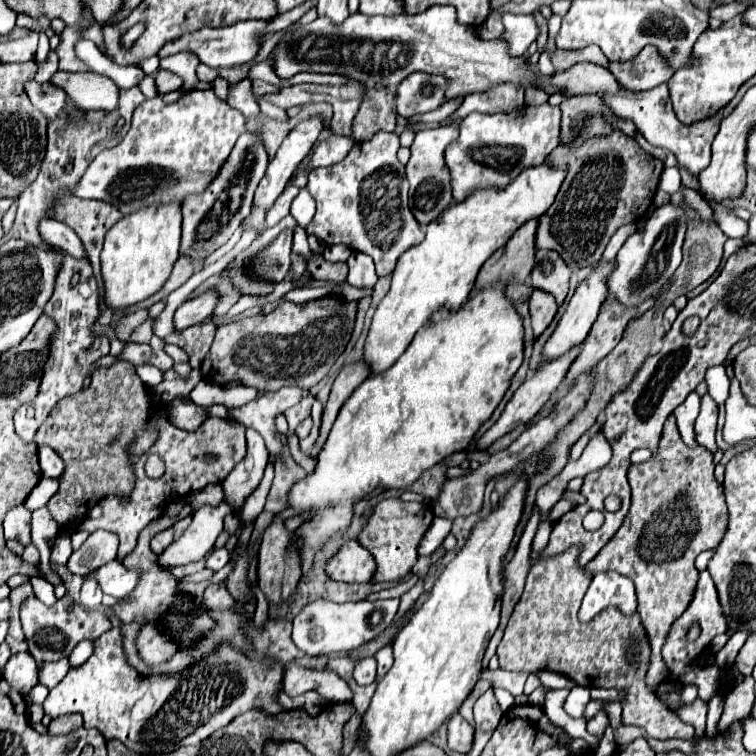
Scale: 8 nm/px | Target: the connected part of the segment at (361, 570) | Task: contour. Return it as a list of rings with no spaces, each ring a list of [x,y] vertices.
[[[348,540],[338,554],[328,560],[324,570],[338,582],[368,582],[374,572],[374,560],[356,540]]]

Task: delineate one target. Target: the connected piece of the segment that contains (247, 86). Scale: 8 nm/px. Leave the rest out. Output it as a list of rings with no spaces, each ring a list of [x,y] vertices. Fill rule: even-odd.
[[[242,80],[238,84],[232,84],[228,88],[228,94],[230,94],[228,104],[234,110],[242,112],[244,116],[258,116],[258,104],[254,100],[254,92],[252,92],[250,80]]]

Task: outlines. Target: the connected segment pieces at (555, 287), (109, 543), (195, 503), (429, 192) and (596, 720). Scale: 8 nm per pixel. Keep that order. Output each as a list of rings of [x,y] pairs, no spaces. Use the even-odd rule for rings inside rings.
[[[552,250],[536,252],[536,266],[532,270],[534,288],[552,294],[556,302],[562,304],[568,294],[568,280],[570,280],[570,268],[556,252]]]
[[[96,530],[88,536],[88,540],[74,550],[74,554],[68,560],[68,570],[72,574],[86,576],[100,566],[116,560],[118,554],[118,536],[106,530]]]
[[[209,484],[204,489],[187,495],[187,502],[194,512],[201,506],[208,504],[217,507],[223,500],[223,490],[220,484]]]
[[[442,126],[436,130],[420,130],[420,132],[416,132],[414,144],[410,146],[412,156],[410,156],[410,162],[406,164],[406,178],[410,182],[410,210],[422,226],[430,224],[452,202],[448,166],[444,164],[444,148],[452,140],[456,140],[456,136],[458,136],[456,126]]]
[[[598,712],[594,718],[586,720],[586,730],[590,734],[604,734],[606,726],[608,726],[608,716],[604,712]]]

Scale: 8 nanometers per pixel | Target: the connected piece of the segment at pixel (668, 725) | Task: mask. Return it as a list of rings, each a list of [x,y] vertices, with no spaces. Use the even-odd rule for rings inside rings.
[[[572,546],[530,568],[524,596],[516,604],[496,652],[500,668],[508,672],[522,670],[526,674],[550,670],[570,678],[578,686],[588,684],[596,688],[625,690],[628,704],[622,708],[622,724],[642,726],[658,740],[690,740],[694,728],[684,724],[678,716],[672,716],[672,712],[664,712],[664,708],[656,704],[656,696],[646,687],[644,678],[650,662],[650,642],[640,616],[636,612],[626,616],[618,608],[604,608],[590,622],[578,620],[578,608],[594,578],[594,574],[578,566],[578,554],[580,548]]]

